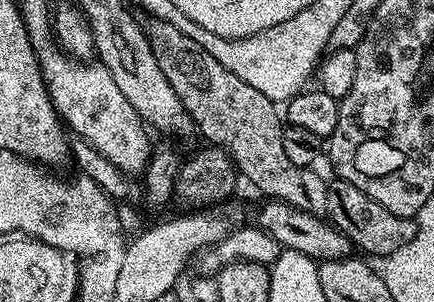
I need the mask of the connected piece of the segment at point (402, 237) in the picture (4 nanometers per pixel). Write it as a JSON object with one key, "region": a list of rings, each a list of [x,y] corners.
{"region":[[[330,179],[327,184],[327,210],[325,216],[334,228],[353,243],[354,249],[362,248],[373,256],[384,258],[390,256],[399,246],[403,246],[417,232],[416,223],[412,219],[391,214],[379,200],[373,200],[363,190],[351,186],[346,180]]]}

